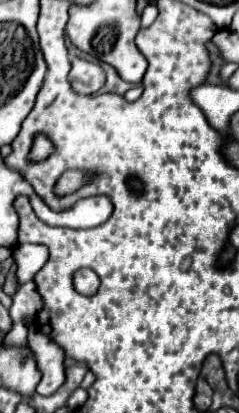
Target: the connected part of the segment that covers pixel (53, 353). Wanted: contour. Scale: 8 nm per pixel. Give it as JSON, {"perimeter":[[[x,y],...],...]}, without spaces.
{"perimeter":[[[36,329],[28,331],[28,345],[34,351],[34,357],[38,361],[38,369],[42,371],[42,381],[36,387],[36,393],[48,397],[48,395],[56,393],[58,387],[66,379],[64,351],[50,337],[46,337],[44,333],[40,333]]]}

